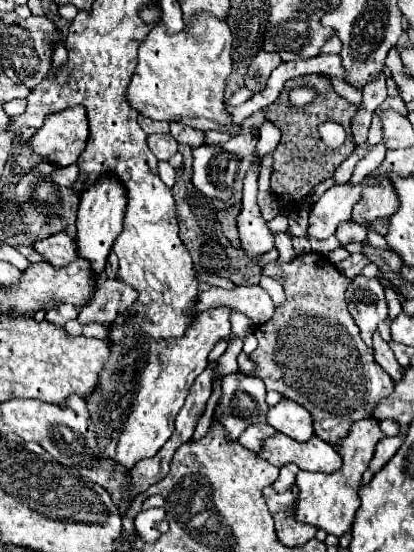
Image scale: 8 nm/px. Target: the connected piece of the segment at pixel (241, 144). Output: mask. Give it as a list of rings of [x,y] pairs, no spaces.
[[[257,111],[243,121],[243,133],[239,137],[231,137],[223,145],[201,145],[193,149],[193,185],[207,195],[209,199],[229,201],[235,191],[243,191],[243,179],[255,161],[257,139],[251,133],[251,127],[261,127],[265,121],[264,111]]]

